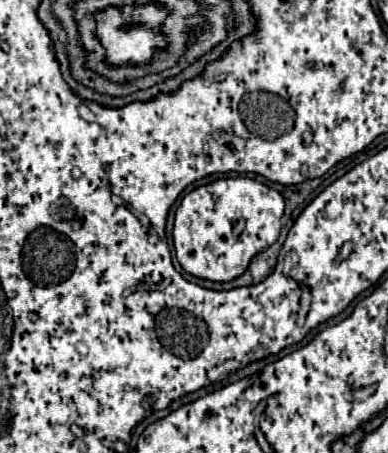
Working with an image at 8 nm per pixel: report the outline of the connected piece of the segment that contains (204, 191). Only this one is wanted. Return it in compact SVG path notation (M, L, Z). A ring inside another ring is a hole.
M227 177L201 185L187 193L175 211L173 245L177 261L195 277L231 281L247 269L259 251L277 241L283 211L285 201L281 193L249 177Z

